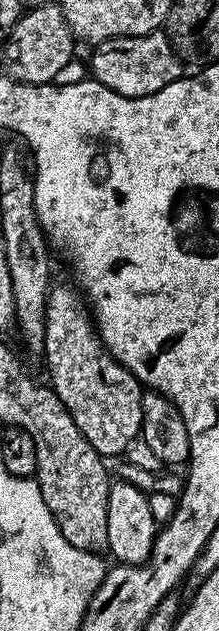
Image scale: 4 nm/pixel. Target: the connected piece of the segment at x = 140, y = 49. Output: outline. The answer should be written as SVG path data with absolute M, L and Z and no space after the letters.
M155 31L139 37L112 37L97 46L94 58L88 61L93 80L125 97L152 95L168 83L183 76L184 63L176 55L165 32Z

